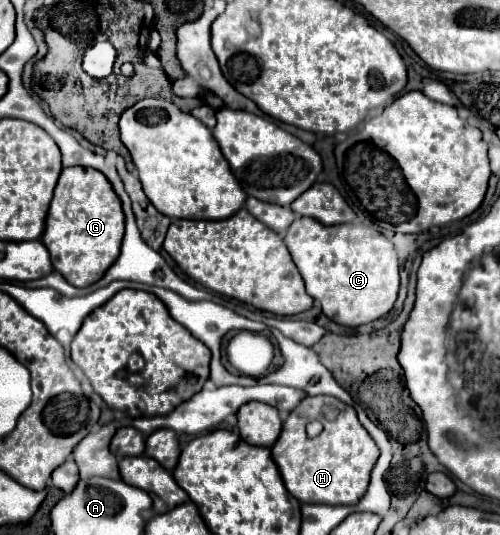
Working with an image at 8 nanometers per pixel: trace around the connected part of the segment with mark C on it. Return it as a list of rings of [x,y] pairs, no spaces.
[[[294,219],[288,227],[288,233],[284,237],[284,243],[302,275],[306,279],[306,291],[312,295],[320,305],[322,313],[330,317],[332,321],[346,325],[346,327],[358,327],[362,323],[370,323],[382,315],[386,315],[398,297],[398,255],[394,251],[394,245],[376,229],[362,225],[362,223],[344,223],[334,227],[324,227],[316,219]]]

